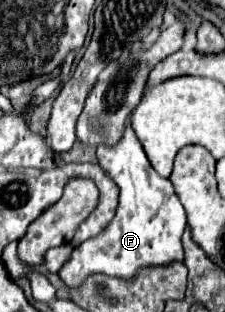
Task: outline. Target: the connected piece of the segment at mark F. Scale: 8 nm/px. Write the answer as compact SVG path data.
M131 117L125 121L125 133L115 145L97 147L99 165L111 175L119 187L119 207L113 221L97 237L87 239L75 247L71 259L61 267L59 277L67 287L81 287L89 275L103 273L119 279L135 279L143 267L163 267L171 263L183 263L185 253L181 235L187 219L181 201L175 197L173 183L157 175L151 167L135 131L131 129Z

